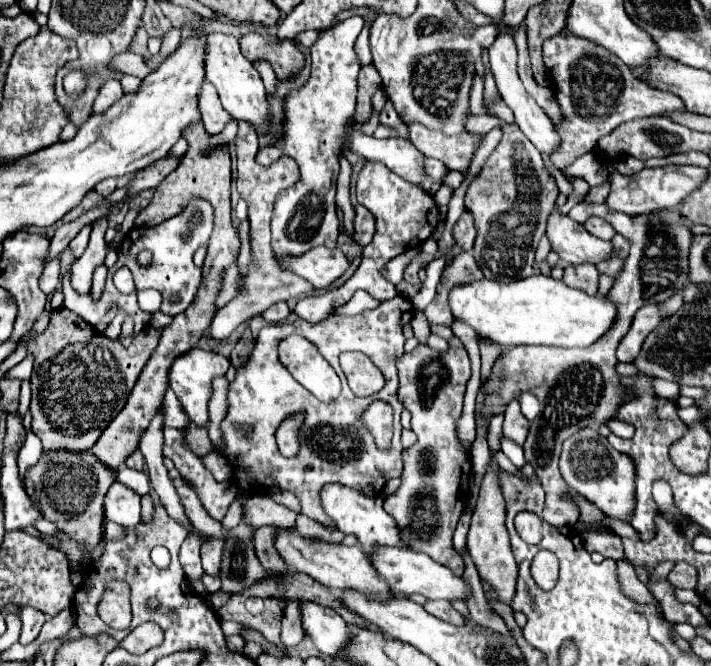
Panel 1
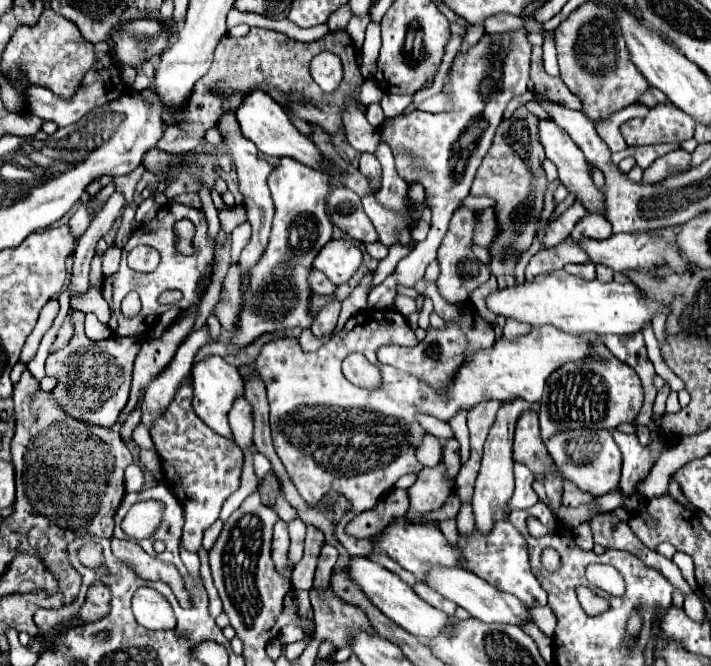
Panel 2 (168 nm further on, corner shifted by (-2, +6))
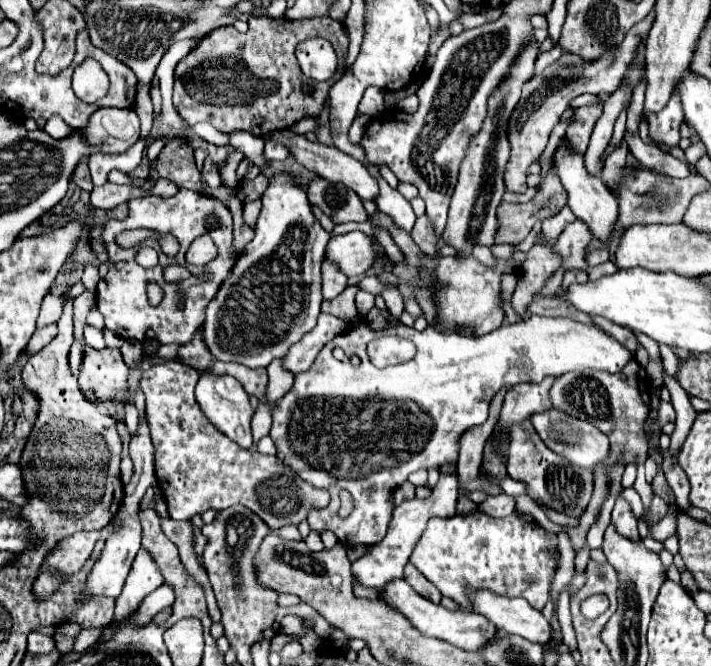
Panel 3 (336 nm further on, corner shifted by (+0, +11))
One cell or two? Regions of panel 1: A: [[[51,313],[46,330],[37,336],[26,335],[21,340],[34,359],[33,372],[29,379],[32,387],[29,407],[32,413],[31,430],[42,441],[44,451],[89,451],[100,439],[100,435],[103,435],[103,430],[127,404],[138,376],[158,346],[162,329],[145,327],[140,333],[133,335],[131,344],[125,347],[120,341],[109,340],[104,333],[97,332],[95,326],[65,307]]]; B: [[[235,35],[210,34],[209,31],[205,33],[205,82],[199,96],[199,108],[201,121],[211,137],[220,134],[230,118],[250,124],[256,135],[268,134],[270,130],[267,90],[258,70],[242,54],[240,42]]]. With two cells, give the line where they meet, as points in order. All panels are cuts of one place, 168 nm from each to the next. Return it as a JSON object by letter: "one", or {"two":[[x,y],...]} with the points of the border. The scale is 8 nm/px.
{"A":"one","B":{"two":[[205,81],[210,82],[215,88],[221,106],[230,117]]}}

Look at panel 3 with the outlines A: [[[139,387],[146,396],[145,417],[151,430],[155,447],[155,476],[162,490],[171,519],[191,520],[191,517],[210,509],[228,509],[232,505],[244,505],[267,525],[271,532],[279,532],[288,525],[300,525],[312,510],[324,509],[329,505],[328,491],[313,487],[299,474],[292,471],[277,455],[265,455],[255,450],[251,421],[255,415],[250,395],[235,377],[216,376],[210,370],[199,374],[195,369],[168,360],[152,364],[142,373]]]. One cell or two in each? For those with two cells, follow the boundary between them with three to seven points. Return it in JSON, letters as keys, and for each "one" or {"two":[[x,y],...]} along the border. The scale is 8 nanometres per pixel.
{"A":{"two":[[200,374],[194,388],[195,401],[200,409],[229,438],[246,449],[253,449]]}}

